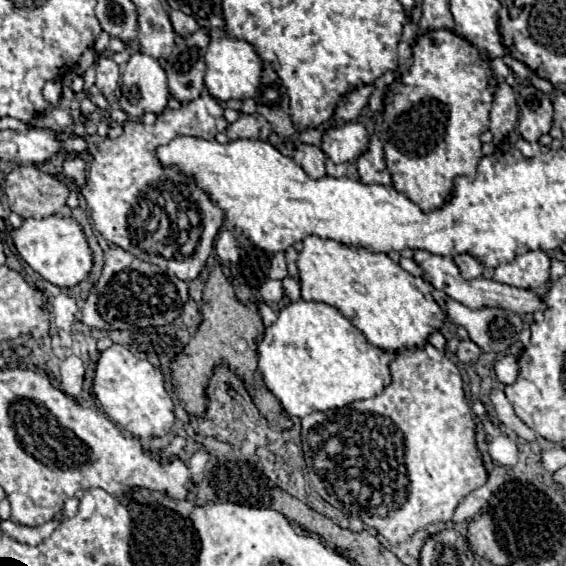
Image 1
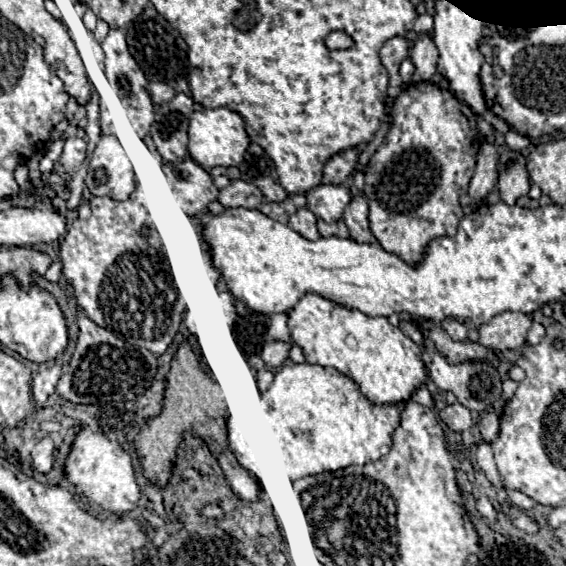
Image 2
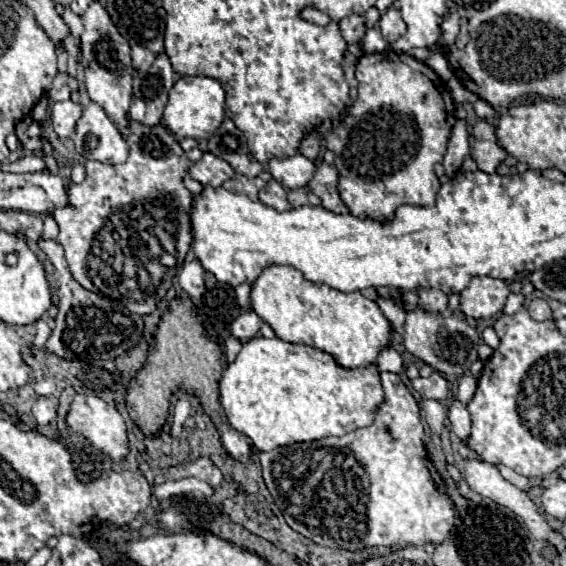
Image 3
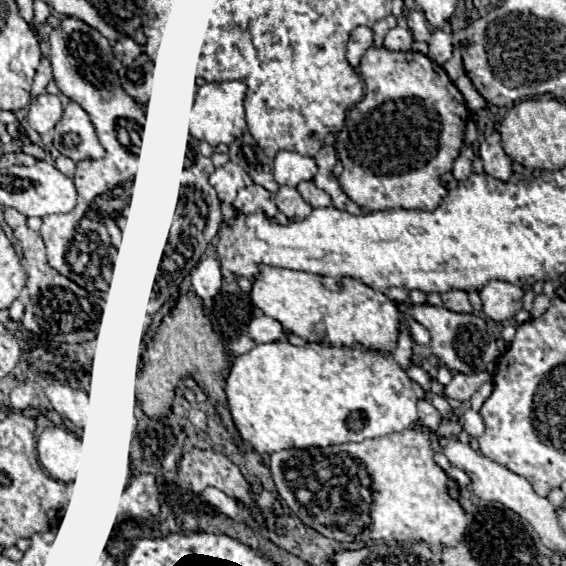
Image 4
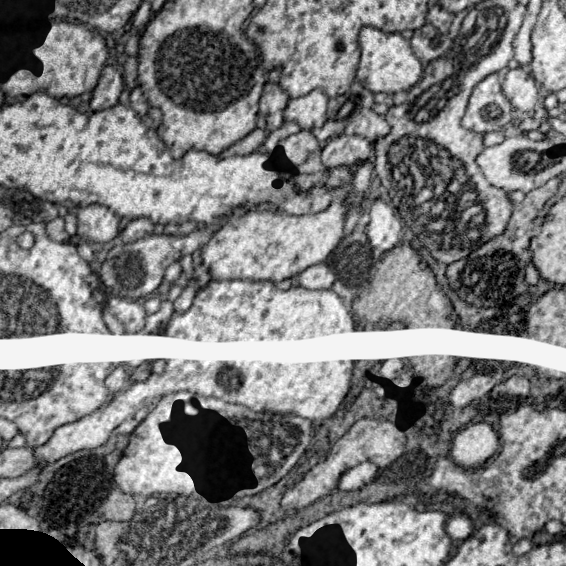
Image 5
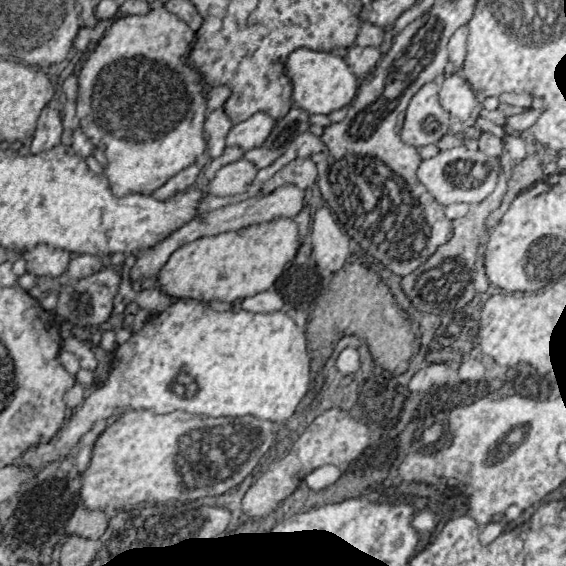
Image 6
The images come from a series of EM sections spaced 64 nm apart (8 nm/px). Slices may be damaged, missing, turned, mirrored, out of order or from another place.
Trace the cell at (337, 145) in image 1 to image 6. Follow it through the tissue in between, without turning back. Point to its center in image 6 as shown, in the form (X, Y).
(250, 135)

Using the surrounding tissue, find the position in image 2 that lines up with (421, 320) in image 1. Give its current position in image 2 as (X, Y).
(413, 381)

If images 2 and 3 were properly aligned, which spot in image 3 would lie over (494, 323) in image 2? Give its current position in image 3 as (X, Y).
(475, 290)

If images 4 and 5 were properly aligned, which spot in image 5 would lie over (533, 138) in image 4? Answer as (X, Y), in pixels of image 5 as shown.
(68, 64)

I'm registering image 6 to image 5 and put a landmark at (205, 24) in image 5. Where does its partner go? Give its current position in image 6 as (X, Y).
(139, 56)

